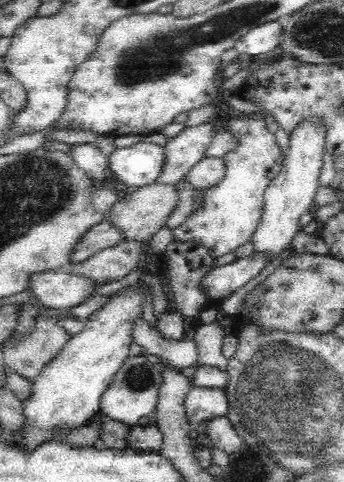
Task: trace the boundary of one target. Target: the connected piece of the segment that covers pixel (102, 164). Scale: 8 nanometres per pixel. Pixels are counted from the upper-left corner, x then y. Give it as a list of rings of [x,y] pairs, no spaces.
[[[92,143],[72,145],[69,153],[71,153],[75,165],[79,165],[95,184],[110,181],[115,183],[109,173],[108,156]]]

